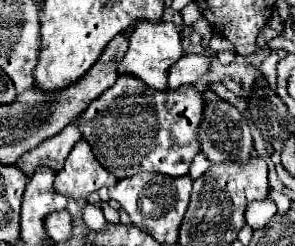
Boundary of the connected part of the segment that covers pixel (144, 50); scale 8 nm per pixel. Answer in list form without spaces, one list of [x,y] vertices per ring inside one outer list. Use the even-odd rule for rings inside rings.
[[[143,19],[143,21],[135,23],[135,31],[129,37],[129,51],[117,71],[119,73],[135,73],[135,77],[139,77],[147,85],[151,85],[159,91],[165,91],[169,67],[181,57],[183,57],[183,47],[181,47],[181,33],[177,31],[177,27],[167,21],[151,23],[151,21]]]

